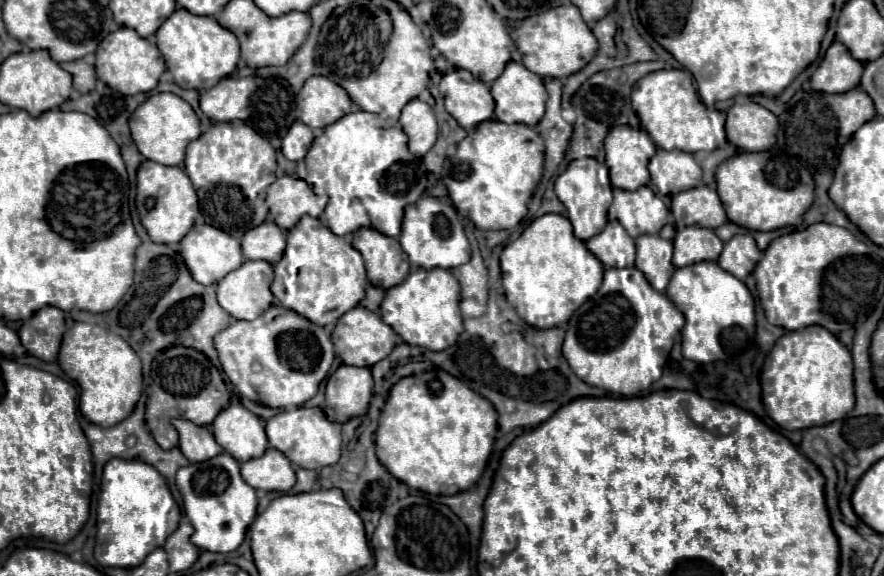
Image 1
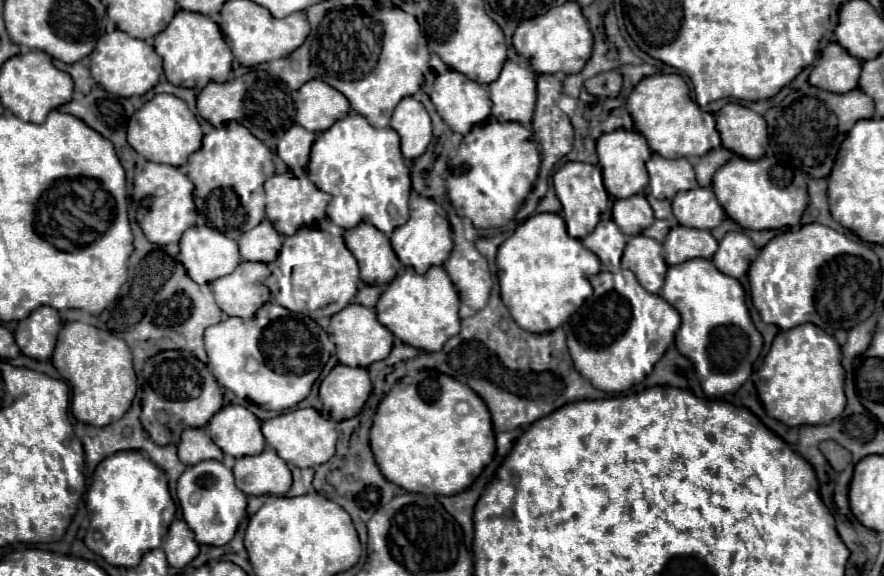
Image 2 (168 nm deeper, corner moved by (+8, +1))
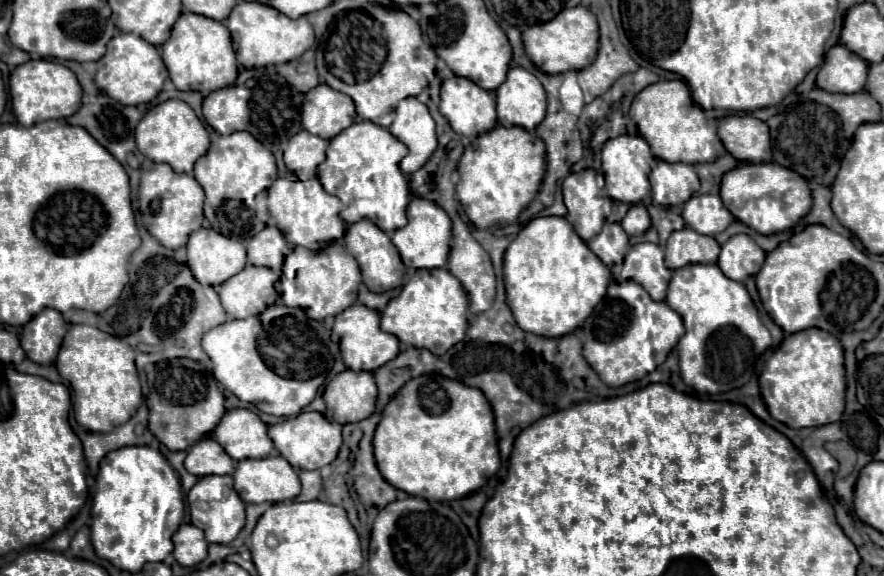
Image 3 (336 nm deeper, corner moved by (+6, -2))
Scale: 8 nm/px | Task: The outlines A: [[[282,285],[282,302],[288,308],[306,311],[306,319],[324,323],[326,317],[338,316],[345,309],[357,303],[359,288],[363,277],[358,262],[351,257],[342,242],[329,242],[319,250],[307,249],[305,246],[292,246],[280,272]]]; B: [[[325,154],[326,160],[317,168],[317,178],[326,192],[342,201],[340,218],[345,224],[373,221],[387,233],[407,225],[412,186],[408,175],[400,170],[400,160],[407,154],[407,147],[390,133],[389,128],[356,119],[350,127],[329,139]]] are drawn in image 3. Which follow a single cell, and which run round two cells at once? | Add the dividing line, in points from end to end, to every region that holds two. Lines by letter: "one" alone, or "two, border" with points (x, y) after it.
A: one
B: one

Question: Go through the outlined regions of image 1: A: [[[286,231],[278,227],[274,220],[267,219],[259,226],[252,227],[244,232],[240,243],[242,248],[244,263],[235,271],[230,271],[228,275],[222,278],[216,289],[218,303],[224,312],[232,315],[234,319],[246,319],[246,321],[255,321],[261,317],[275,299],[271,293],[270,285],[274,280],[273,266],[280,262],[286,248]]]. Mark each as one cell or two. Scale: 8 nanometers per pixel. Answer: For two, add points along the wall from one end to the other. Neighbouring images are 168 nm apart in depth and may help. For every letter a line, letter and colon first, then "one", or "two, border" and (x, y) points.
A: two, border (245, 260), (260, 259), (273, 265)

